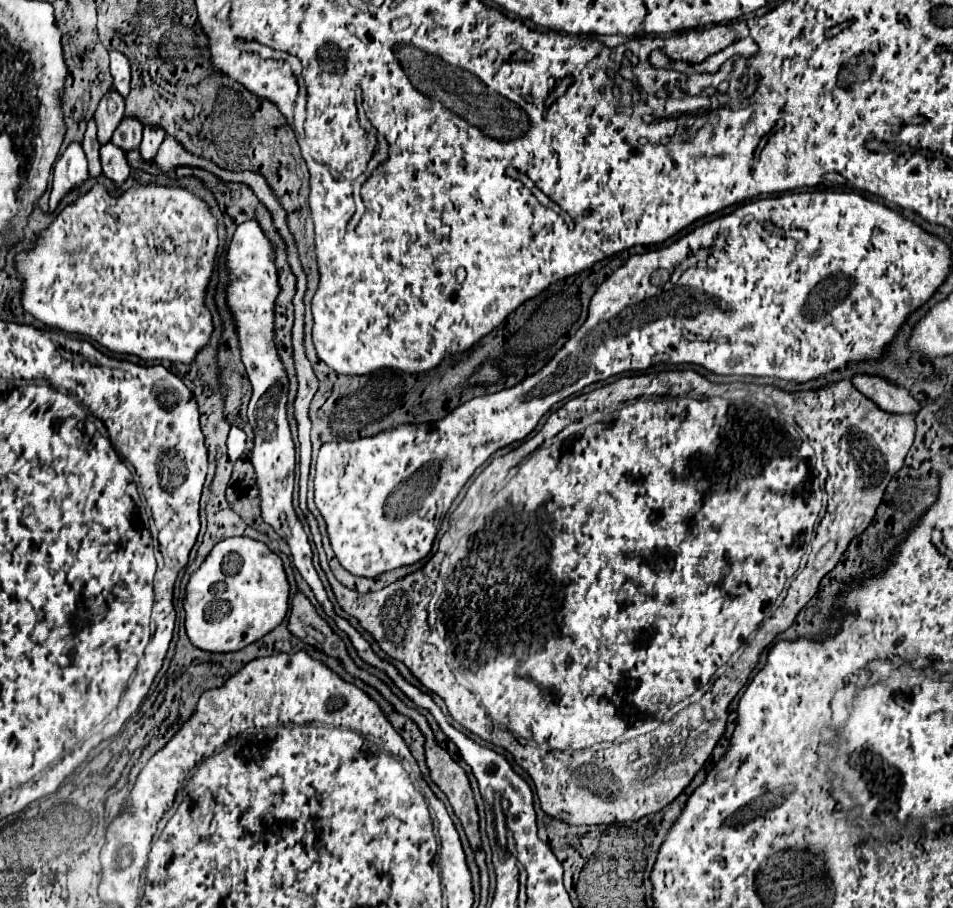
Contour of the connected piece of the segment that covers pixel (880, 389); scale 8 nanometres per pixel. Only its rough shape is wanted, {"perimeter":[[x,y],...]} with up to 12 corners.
{"perimeter":[[853,374],[853,386],[885,412],[917,412],[905,388],[873,374]]}

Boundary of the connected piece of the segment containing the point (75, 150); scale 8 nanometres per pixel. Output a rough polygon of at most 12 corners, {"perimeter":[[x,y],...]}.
{"perimeter":[[71,142],[53,168],[49,208],[87,180],[87,156]]}

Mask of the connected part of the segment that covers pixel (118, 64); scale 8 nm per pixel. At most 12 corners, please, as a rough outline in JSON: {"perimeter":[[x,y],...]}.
{"perimeter":[[111,52],[113,86],[129,94],[131,64],[121,52]]}

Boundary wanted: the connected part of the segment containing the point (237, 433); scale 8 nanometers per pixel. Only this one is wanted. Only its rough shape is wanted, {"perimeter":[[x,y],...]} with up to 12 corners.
{"perimeter":[[231,426],[227,450],[233,462],[241,458],[247,434],[239,426]]}

